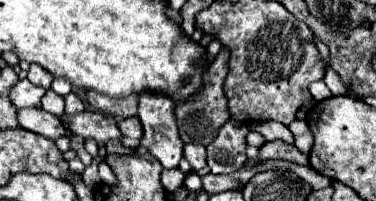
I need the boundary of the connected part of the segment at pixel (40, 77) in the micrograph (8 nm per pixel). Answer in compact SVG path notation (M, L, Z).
M31 64L27 78L29 78L29 82L33 82L37 86L43 86L43 88L49 88L51 82L53 82L53 76L45 68L41 68L37 64Z

